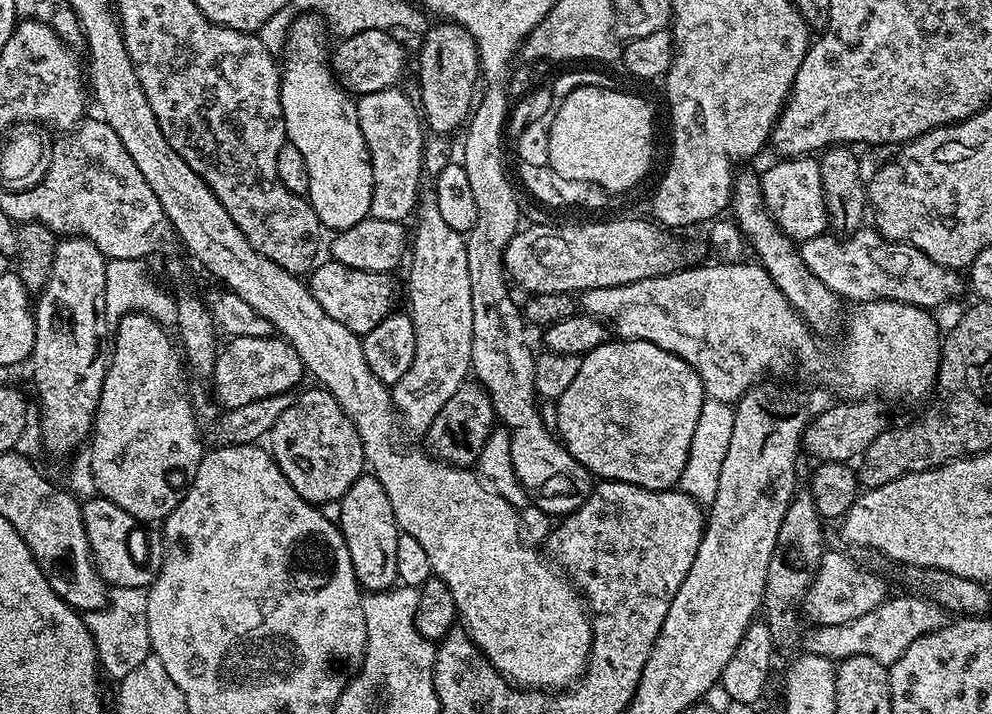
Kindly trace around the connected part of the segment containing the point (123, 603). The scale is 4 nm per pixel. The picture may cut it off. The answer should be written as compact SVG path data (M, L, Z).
M112 588L103 608L87 613L86 623L94 638L94 646L103 675L119 682L146 660L152 652L150 622L146 622L148 594L142 588Z

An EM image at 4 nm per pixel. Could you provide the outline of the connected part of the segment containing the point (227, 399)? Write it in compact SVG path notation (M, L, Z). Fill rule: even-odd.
M275 335L266 338L242 338L233 336L228 345L219 349L211 389L225 409L246 406L246 402L258 402L258 398L292 392L300 379L305 379L306 369L298 350L283 338Z

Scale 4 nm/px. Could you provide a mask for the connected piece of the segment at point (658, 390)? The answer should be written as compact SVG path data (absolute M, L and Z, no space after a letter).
M612 338L584 353L574 382L555 401L554 428L568 452L593 477L663 492L679 485L705 399L698 374L682 358L654 346L654 342Z

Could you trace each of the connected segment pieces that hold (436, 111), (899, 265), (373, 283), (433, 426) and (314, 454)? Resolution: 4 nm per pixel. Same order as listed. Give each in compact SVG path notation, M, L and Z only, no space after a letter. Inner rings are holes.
M433 23L428 31L423 33L421 40L424 41L420 44L418 104L422 109L422 120L429 133L437 137L447 137L469 119L474 107L474 101L478 96L478 81L481 79L480 55L474 38L460 24Z
M861 227L845 237L845 241L840 244L837 240L835 235L825 234L801 240L798 247L806 270L810 270L828 289L838 293L841 299L850 299L856 304L872 300L894 300L925 310L936 310L936 307L962 292L961 275L955 269L934 263L912 244L887 241L873 227Z
M331 258L325 260L325 264L317 263L311 269L306 280L308 289L312 291L314 298L318 298L318 306L322 306L322 310L326 310L326 314L330 314L334 322L342 322L346 330L357 334L374 330L374 326L378 326L378 322L382 322L382 318L393 311L395 304L392 303L396 300L393 277L386 272L354 270Z
M466 382L446 401L446 406L438 410L438 418L430 422L426 433L427 451L446 464L471 469L479 461L486 446L486 438L490 436L496 423L496 412L486 389L479 382Z
M311 386L292 404L282 410L278 422L274 422L266 440L272 458L286 474L290 486L298 490L304 500L317 506L338 502L354 486L358 477L365 475L364 447L358 438L354 422L338 406L338 402L326 389Z

